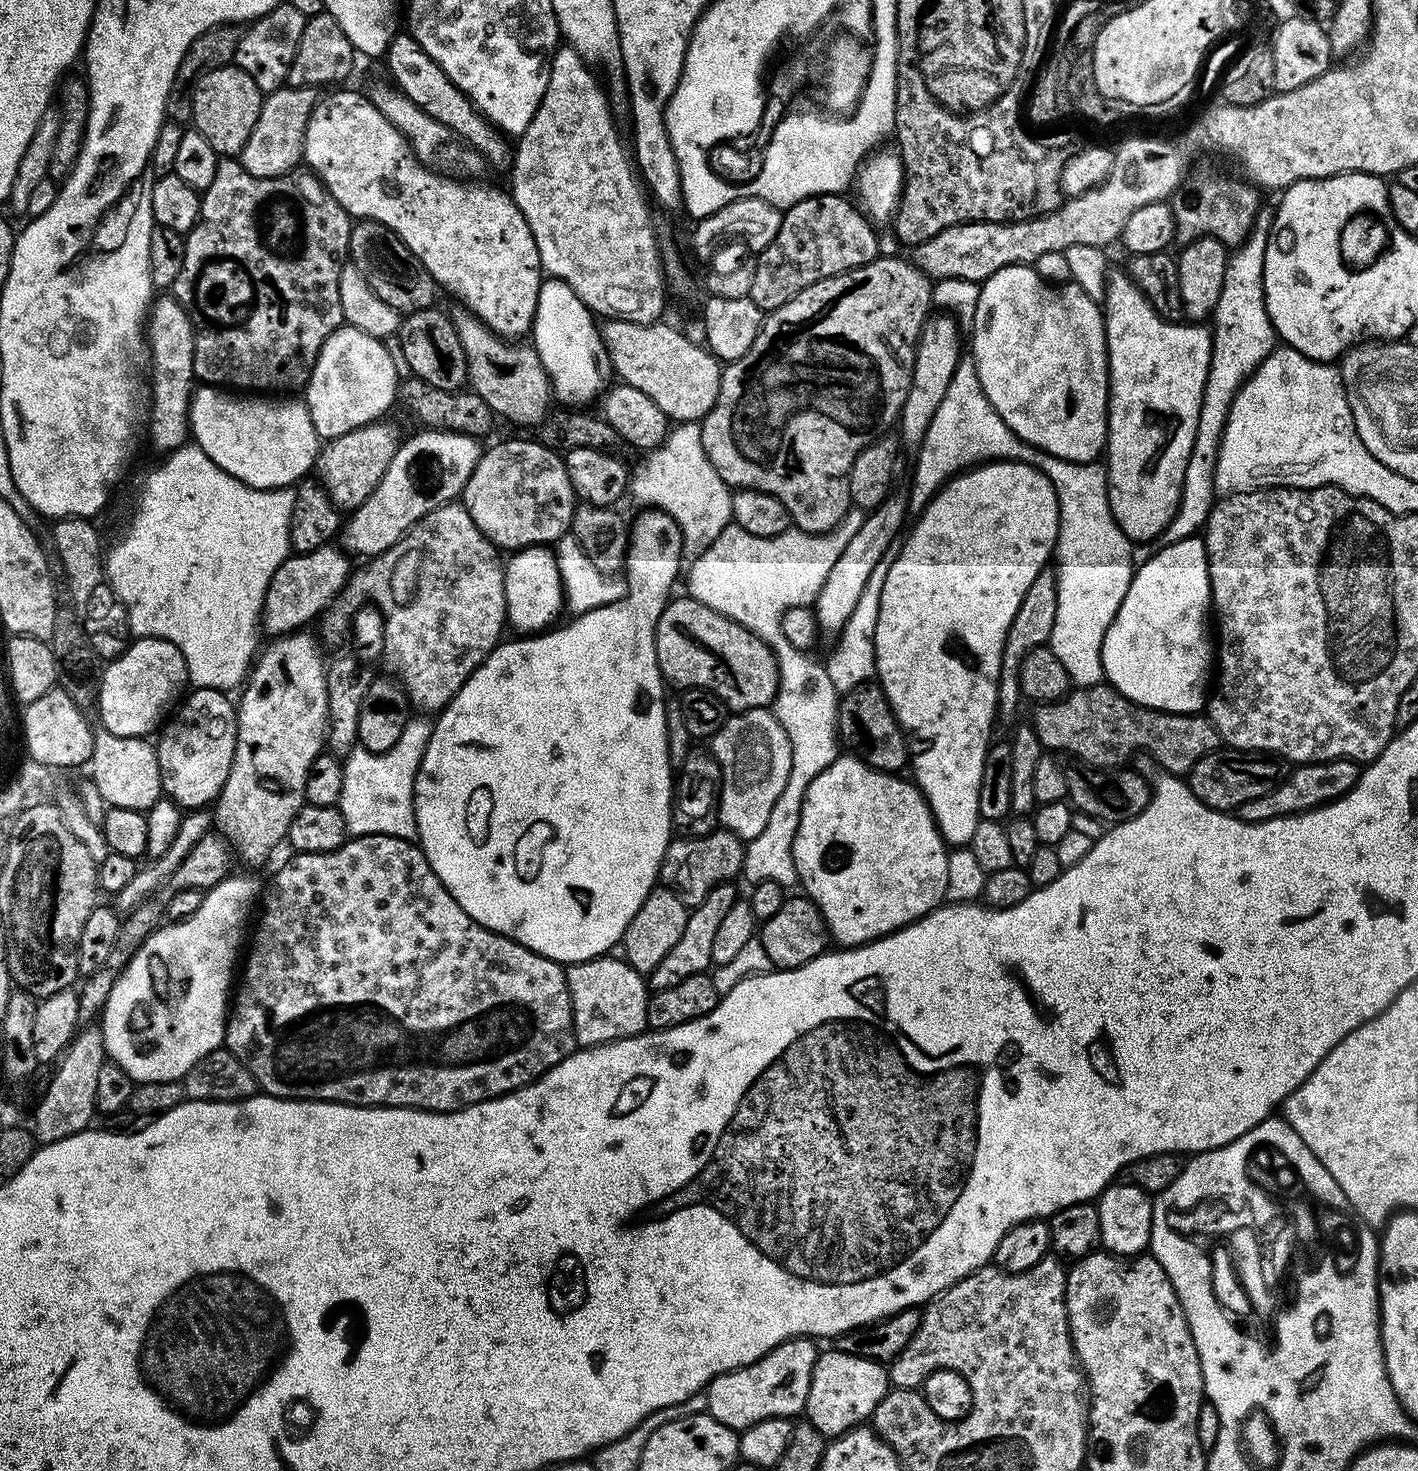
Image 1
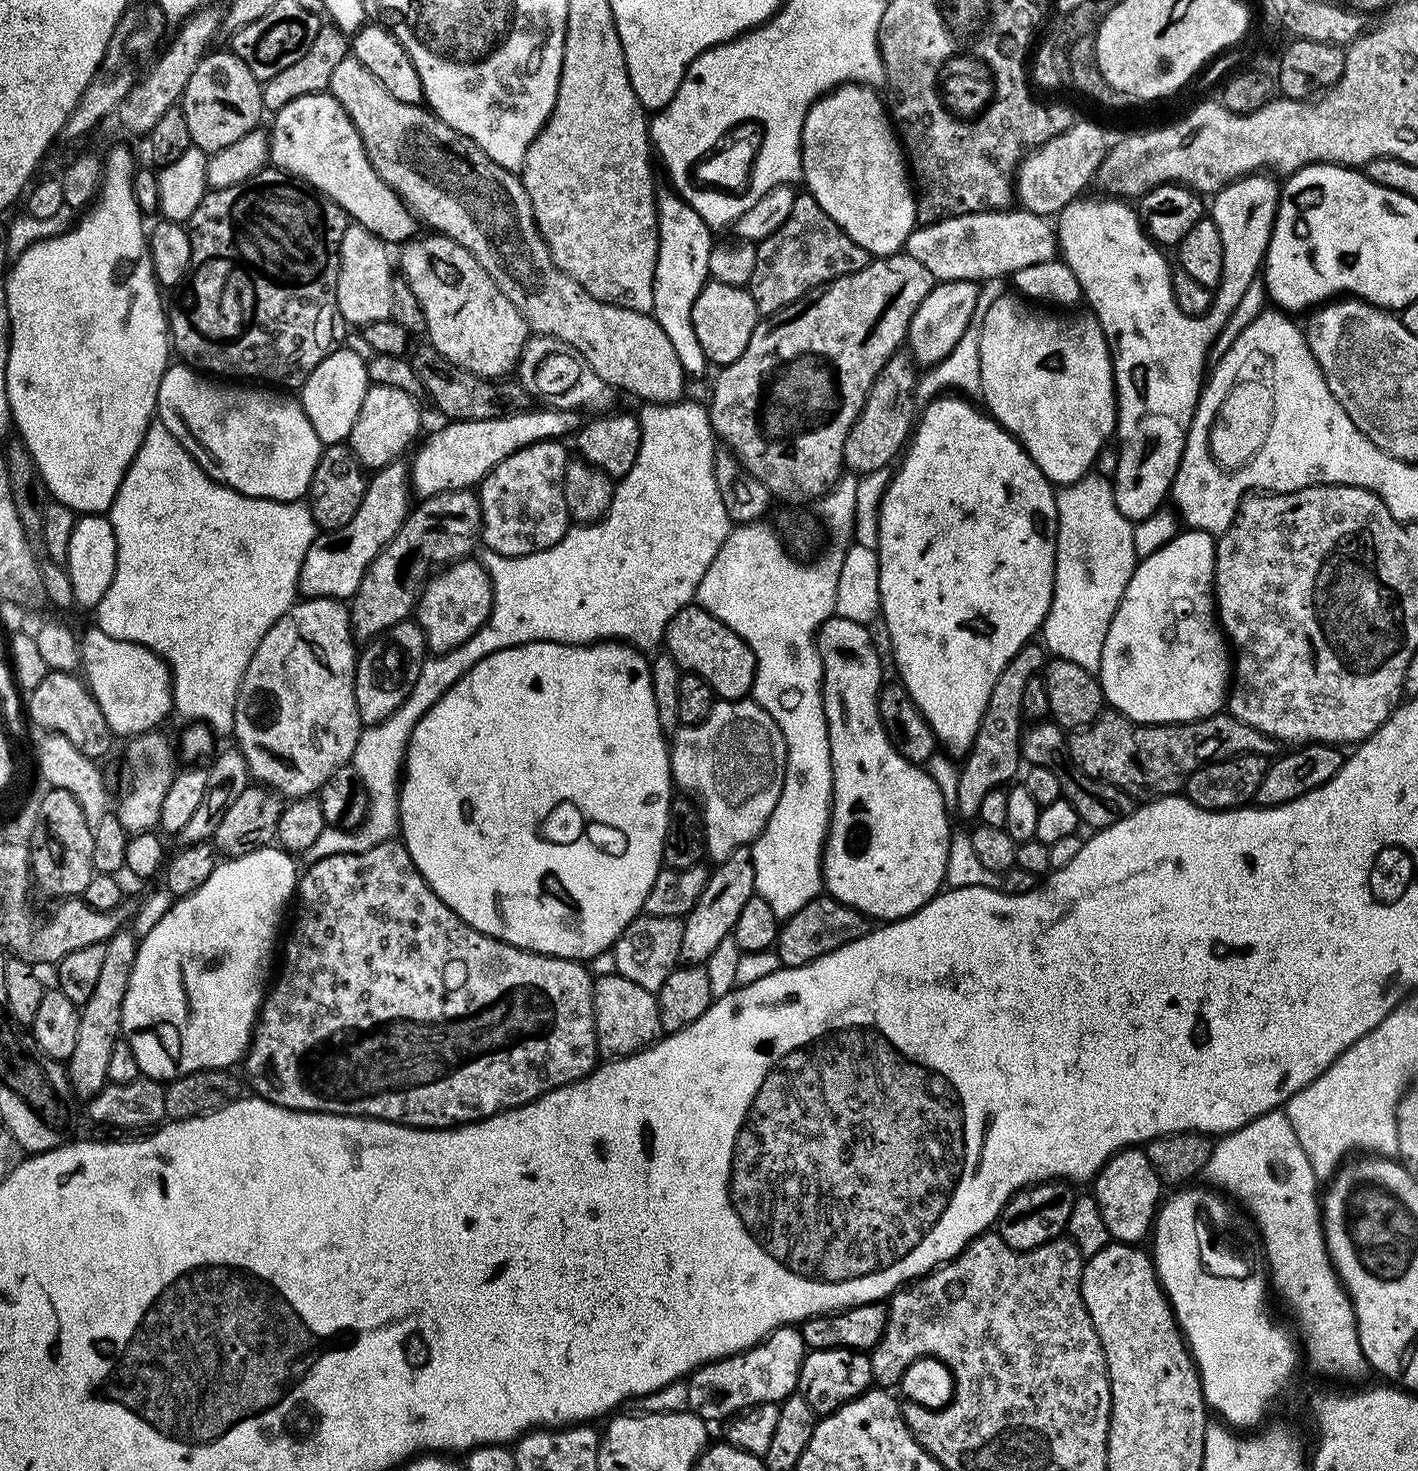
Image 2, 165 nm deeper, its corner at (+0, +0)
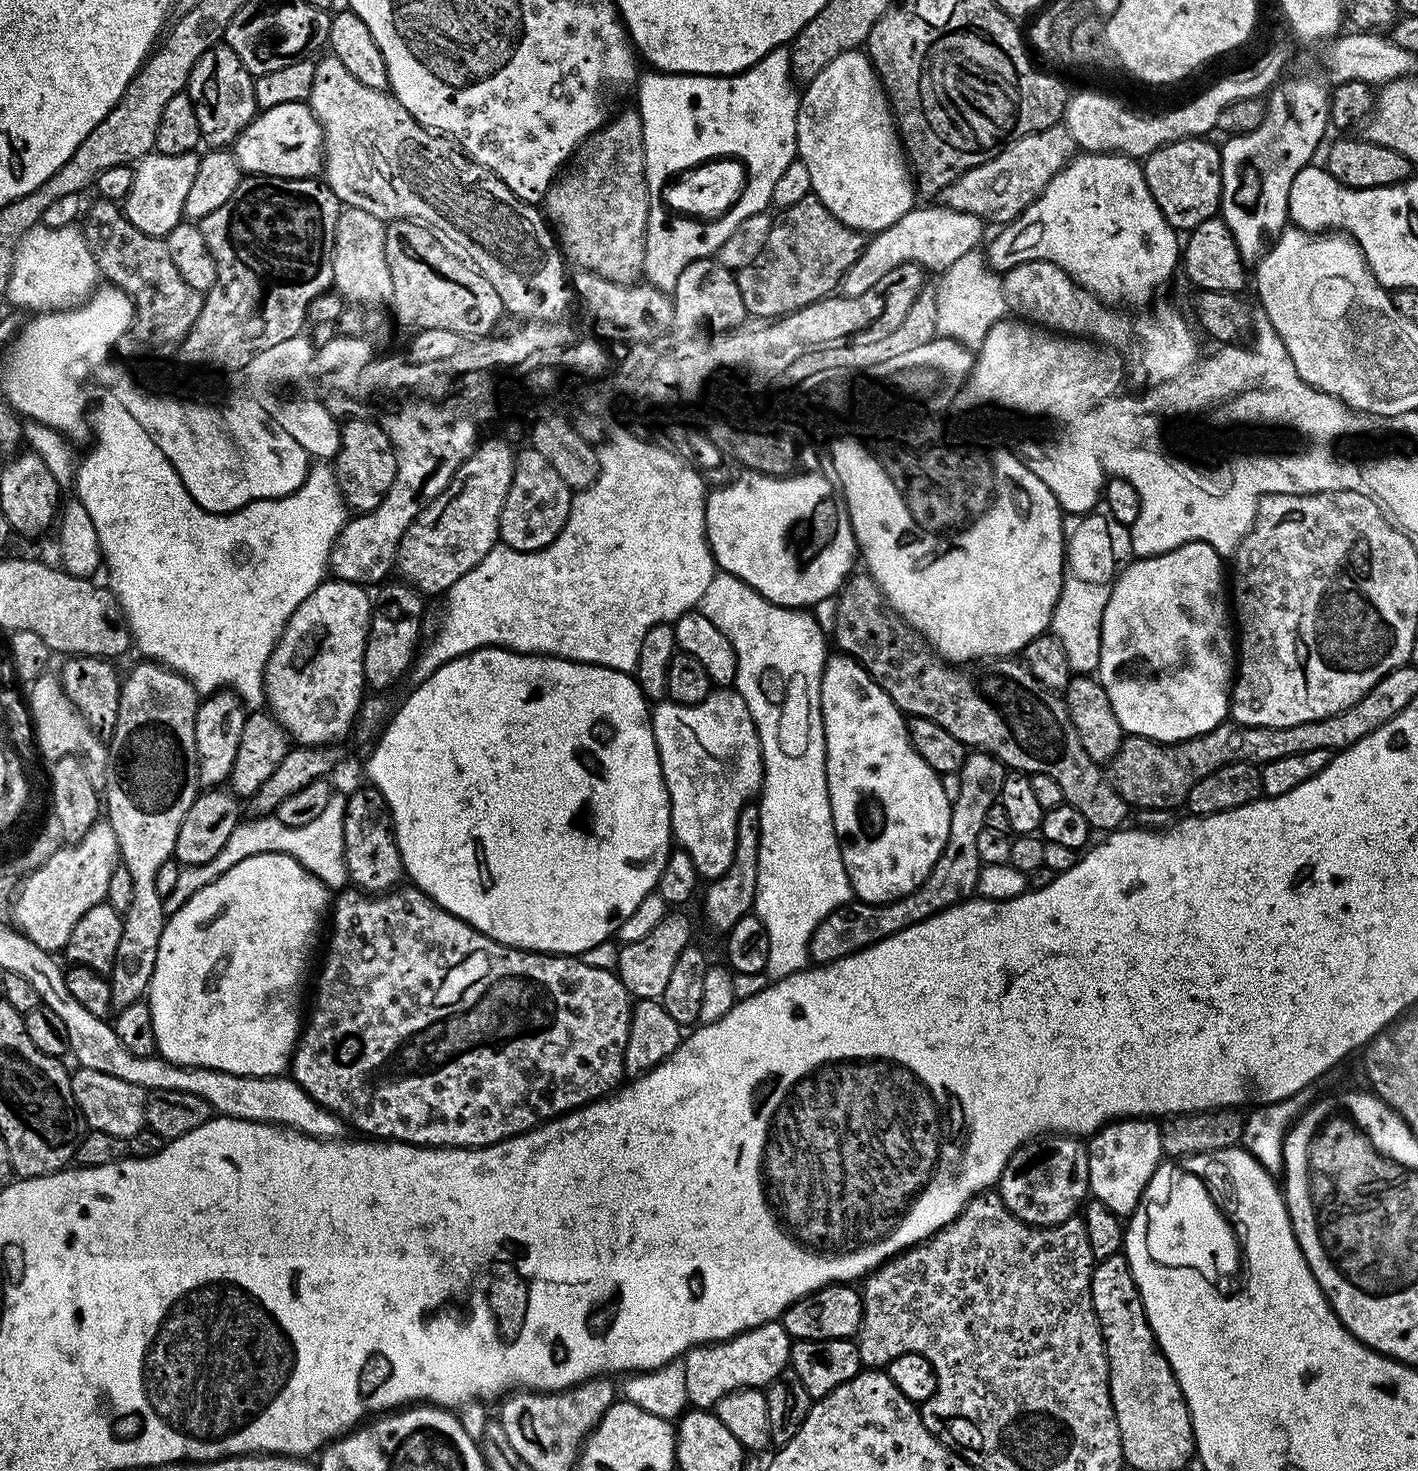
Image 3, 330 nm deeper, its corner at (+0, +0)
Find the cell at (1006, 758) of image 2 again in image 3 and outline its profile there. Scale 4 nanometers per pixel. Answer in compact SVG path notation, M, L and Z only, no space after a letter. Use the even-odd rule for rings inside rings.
M969 751L968 756L964 759L964 765L962 765L958 773L960 785L957 786L956 792L954 788L954 795L951 797L950 834L946 834L944 852L938 858L938 862L934 862L930 874L910 894L893 900L890 904L856 902L851 906L834 910L829 916L822 918L822 922L818 922L818 930L814 930L814 934L808 943L809 961L813 965L819 966L829 964L835 960L841 960L849 956L851 952L861 952L862 949L870 947L871 944L876 944L882 938L898 934L898 930L906 930L906 926L914 926L918 922L922 922L934 914L938 914L942 910L954 907L955 904L960 903L962 900L969 899L976 892L978 874L982 867L977 849L978 834L985 828L984 819L986 818L986 810L990 810L990 806L994 806L998 802L1005 775L1006 769L1003 762L998 757L992 755L991 752Z

